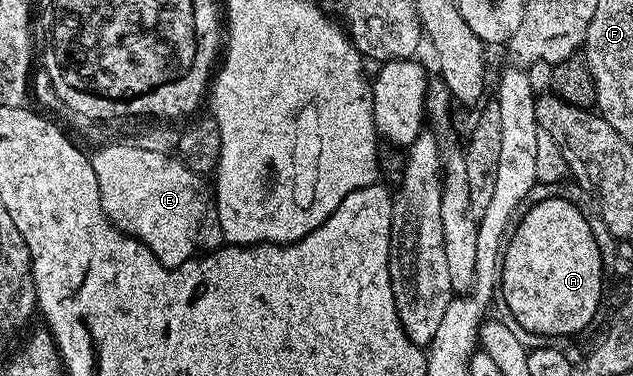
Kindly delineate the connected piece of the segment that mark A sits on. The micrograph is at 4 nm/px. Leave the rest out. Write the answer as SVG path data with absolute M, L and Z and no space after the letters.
M552 196L543 198L536 206L526 207L527 215L518 219L517 225L510 231L501 259L501 298L509 313L515 317L514 325L520 331L550 336L555 330L588 329L591 317L600 310L595 307L597 297L597 255L589 244L591 233L589 224L583 221L581 212L563 198Z

